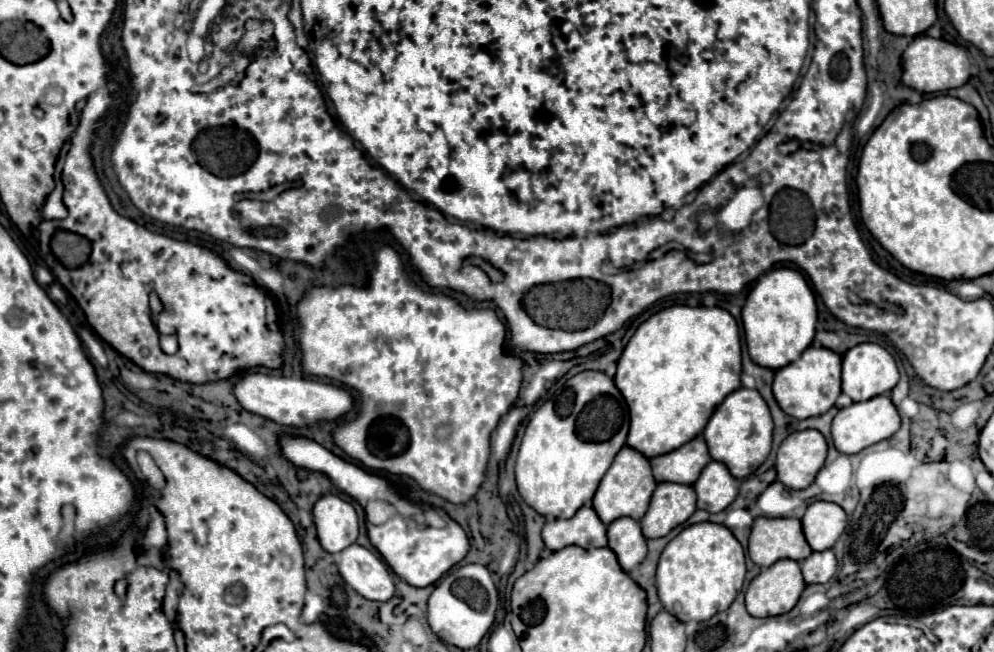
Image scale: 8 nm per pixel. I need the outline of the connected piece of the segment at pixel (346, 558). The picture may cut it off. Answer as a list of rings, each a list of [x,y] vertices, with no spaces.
[[[351,544],[339,552],[337,566],[343,580],[367,600],[385,602],[395,592],[387,564],[377,554],[359,544]]]

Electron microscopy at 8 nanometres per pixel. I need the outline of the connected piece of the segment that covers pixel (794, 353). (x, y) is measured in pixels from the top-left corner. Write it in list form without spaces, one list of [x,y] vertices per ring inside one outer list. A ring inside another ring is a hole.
[[[773,268],[759,276],[755,288],[749,292],[741,320],[751,360],[759,366],[779,370],[811,346],[817,322],[817,302],[801,272],[793,268]]]

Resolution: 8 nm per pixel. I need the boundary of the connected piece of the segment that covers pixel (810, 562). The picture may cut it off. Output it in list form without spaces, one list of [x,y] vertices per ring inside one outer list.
[[[825,550],[825,552],[813,552],[809,558],[799,562],[803,578],[807,584],[815,584],[815,582],[829,582],[837,570],[837,558],[833,554],[833,550]]]

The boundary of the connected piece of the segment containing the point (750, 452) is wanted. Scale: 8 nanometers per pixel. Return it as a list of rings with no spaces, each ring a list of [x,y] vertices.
[[[737,388],[731,392],[707,422],[703,436],[709,444],[709,454],[713,460],[723,462],[735,478],[745,478],[753,474],[771,452],[773,420],[769,408],[757,390]]]

